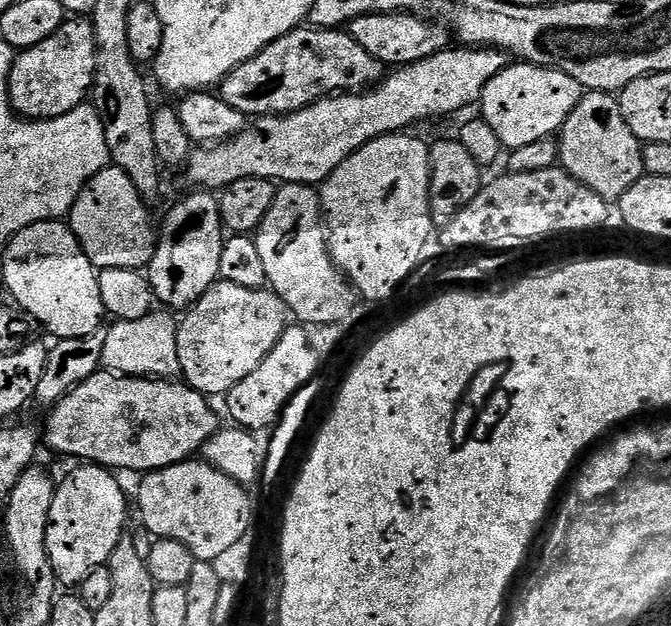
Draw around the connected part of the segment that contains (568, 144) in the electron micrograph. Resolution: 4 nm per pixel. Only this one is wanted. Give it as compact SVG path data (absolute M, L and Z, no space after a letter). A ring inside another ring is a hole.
M585 91L580 97L578 106L574 106L574 110L568 115L563 128L560 129L558 133L558 143L560 146L559 163L562 165L564 171L569 172L574 179L578 182L582 182L590 190L594 190L603 198L603 200L607 200L609 202L619 201L620 196L622 194L626 194L626 190L630 190L630 186L634 186L634 182L638 182L640 177L645 175L644 163L642 162L642 142L638 137L636 137L634 130L630 130L630 126L626 126L626 118L622 118L619 99L617 99L617 97L611 92Z

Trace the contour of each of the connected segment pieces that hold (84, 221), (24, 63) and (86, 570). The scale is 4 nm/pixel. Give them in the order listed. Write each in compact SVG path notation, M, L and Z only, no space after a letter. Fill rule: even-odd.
M109 166L101 170L94 178L88 180L87 186L78 194L78 198L72 207L70 227L82 246L84 256L96 269L147 269L149 262L152 261L152 256L156 252L158 232L154 224L152 228L152 216L148 213L148 208L144 204L147 204L145 197L140 195L140 191L134 186L134 182L130 182L130 178L126 178L126 174L122 174L120 168Z
M68 18L46 42L23 49L10 70L12 106L26 120L53 120L89 99L96 83L96 34L88 18Z
M91 462L81 463L80 468L76 468L68 477L63 481L62 479L57 483L56 493L54 494L54 502L50 506L50 518L48 519L48 525L46 526L46 550L48 551L48 560L52 563L52 569L56 575L57 581L61 585L72 584L72 586L79 586L86 578L86 574L90 574L90 570L95 568L103 568L108 563L110 554L114 554L114 550L117 546L122 543L125 539L124 536L124 523L128 520L128 504L130 508L130 500L124 497L124 488L115 480L113 473L107 468L102 468L98 464L93 464Z

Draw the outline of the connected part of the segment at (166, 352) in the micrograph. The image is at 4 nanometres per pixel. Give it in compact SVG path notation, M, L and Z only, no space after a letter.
M153 310L146 318L116 320L113 328L107 329L106 346L102 350L102 365L107 371L120 376L147 376L149 378L172 378L180 371L178 362L178 320L171 311Z

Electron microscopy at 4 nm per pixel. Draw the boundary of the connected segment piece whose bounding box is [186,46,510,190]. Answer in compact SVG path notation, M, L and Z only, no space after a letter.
M449 46L430 58L389 71L374 90L326 96L297 112L257 119L253 128L245 127L222 144L197 147L188 157L188 180L200 190L223 190L242 178L262 178L281 185L323 185L328 175L366 142L404 132L419 120L452 116L475 105L490 78L509 63L509 57L498 48Z

